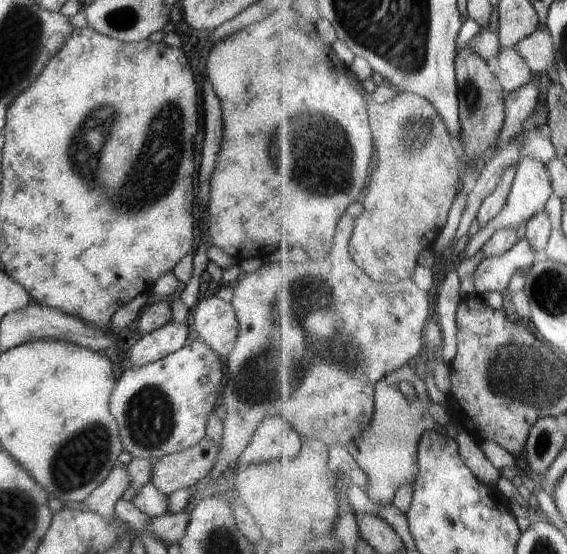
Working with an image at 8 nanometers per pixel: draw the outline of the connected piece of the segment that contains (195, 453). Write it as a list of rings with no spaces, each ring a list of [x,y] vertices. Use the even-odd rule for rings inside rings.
[[[203,437],[183,451],[154,459],[149,482],[166,496],[182,487],[192,487],[211,469],[219,450],[219,444]]]

